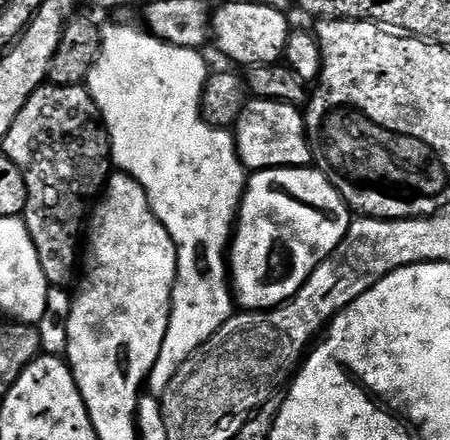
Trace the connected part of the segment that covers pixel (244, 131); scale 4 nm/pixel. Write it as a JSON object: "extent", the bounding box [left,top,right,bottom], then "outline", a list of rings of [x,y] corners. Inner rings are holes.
{"extent":[233,98,313,172],"outline":[[[248,98],[245,109],[233,128],[235,148],[239,150],[239,159],[248,172],[268,171],[271,167],[310,167],[313,163],[311,140],[307,138],[307,120],[300,108],[288,103]]]}

